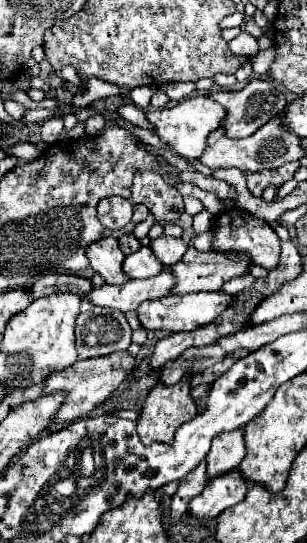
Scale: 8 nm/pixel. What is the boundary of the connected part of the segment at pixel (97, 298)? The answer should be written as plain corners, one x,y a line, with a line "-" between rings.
164,269
156,277
150,279
130,279
122,285
108,285
104,283
98,289
92,289
86,297
92,305
118,309
122,313
138,309
142,301
158,299
168,295
170,285
174,285
174,277
170,277
170,271

